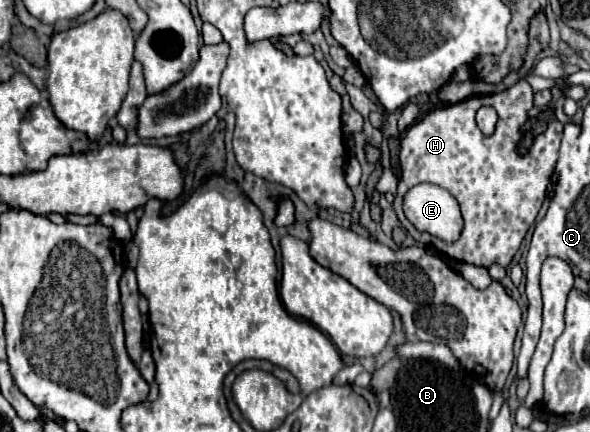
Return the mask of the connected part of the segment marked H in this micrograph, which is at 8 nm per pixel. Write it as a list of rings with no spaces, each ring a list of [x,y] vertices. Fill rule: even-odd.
[[[522,79],[502,93],[494,93],[490,97],[470,97],[462,103],[436,109],[428,113],[424,121],[418,121],[404,133],[400,149],[402,181],[398,183],[394,211],[400,223],[416,241],[420,241],[422,245],[432,245],[438,251],[476,267],[490,267],[494,263],[508,267],[542,207],[546,187],[558,161],[564,129],[560,121],[552,119],[546,131],[534,139],[528,155],[522,157],[516,147],[520,141],[520,127],[528,121],[528,109],[532,109],[532,87],[526,83],[526,79]],[[484,105],[492,105],[500,117],[496,133],[490,137],[482,135],[474,119],[476,111]],[[420,183],[436,183],[438,187],[448,189],[458,199],[464,221],[464,229],[458,241],[444,243],[430,233],[420,233],[404,217],[404,195],[408,193],[408,189]]]

